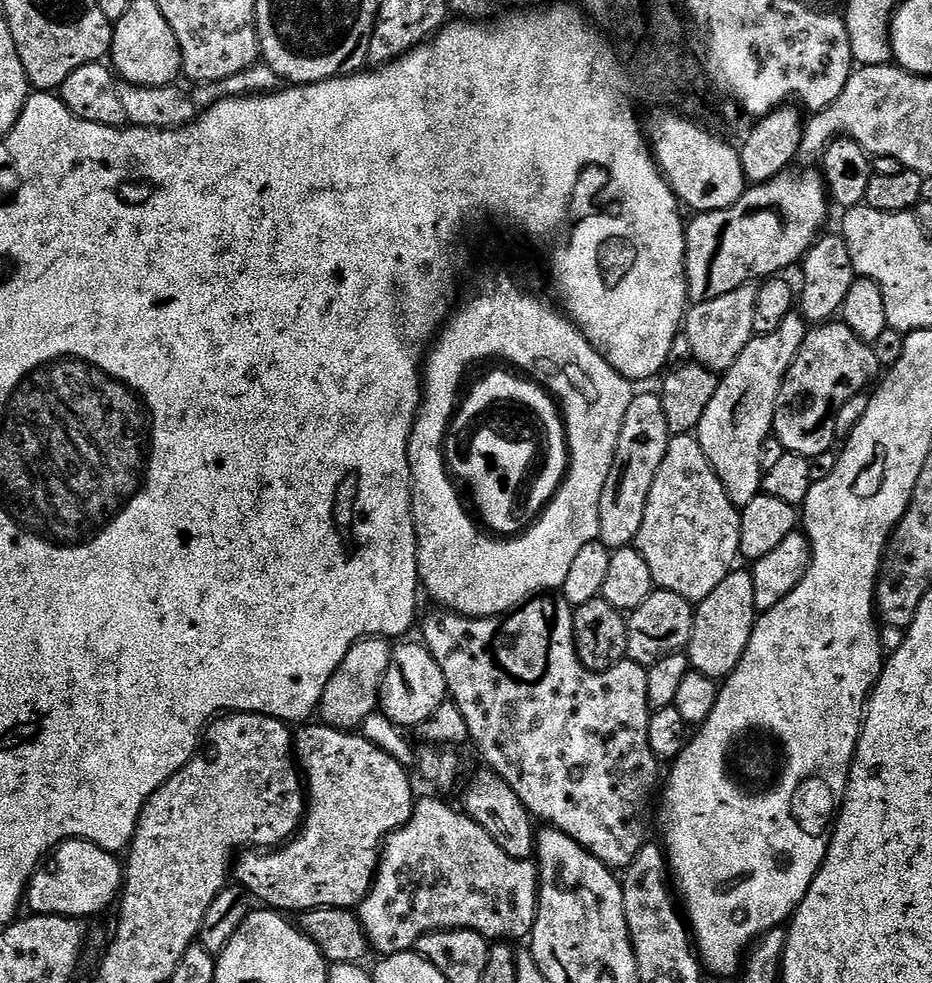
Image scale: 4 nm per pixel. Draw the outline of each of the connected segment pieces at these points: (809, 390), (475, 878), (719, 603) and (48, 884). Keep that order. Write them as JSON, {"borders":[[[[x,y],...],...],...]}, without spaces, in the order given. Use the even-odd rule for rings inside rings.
{"borders":[[[[825,322],[809,327],[794,362],[776,391],[776,405],[772,411],[774,440],[781,444],[784,452],[797,452],[809,458],[833,451],[836,411],[851,396],[861,395],[868,383],[873,383],[876,368],[878,361],[872,346],[862,342],[850,326]]],[[[417,799],[412,805],[412,817],[396,831],[389,832],[378,853],[372,888],[358,906],[360,922],[373,953],[380,952],[385,957],[411,952],[422,934],[443,928],[469,928],[492,942],[531,937],[536,909],[540,906],[540,878],[535,863],[510,858],[478,822],[456,808],[440,800]]],[[[733,570],[710,598],[695,605],[694,630],[686,649],[693,672],[717,682],[723,681],[738,666],[742,654],[748,649],[752,628],[756,625],[757,610],[754,606],[754,586],[751,571]]],[[[66,840],[54,854],[49,855],[41,863],[28,883],[26,893],[26,908],[29,913],[38,916],[71,916],[73,918],[85,918],[84,916],[96,916],[104,912],[108,907],[117,903],[118,897],[124,886],[125,865],[118,861],[117,853],[107,852],[105,848],[95,840]]]]}

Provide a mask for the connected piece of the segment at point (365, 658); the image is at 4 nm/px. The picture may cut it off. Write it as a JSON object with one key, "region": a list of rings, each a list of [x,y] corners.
{"region":[[[384,638],[360,640],[342,658],[338,670],[326,682],[326,690],[320,699],[318,716],[323,723],[331,728],[356,730],[363,725],[367,716],[373,715],[378,708],[380,686],[386,674],[386,666],[390,664],[393,645]]]}

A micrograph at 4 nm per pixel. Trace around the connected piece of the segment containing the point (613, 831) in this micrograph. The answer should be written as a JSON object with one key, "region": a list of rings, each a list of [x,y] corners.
{"region":[[[537,594],[524,601],[519,608],[513,608],[507,615],[491,616],[460,616],[456,612],[435,610],[428,617],[421,619],[418,624],[419,639],[428,653],[442,666],[446,674],[446,686],[451,703],[462,710],[462,718],[466,718],[466,726],[470,730],[470,741],[480,751],[491,771],[497,772],[509,786],[518,794],[520,801],[526,806],[537,821],[556,828],[562,834],[574,838],[578,846],[582,846],[594,858],[607,864],[613,870],[624,870],[639,854],[639,850],[646,843],[644,835],[648,832],[648,807],[652,804],[652,795],[657,795],[656,779],[660,776],[661,765],[654,758],[650,750],[648,737],[648,668],[642,664],[625,658],[620,664],[615,664],[605,672],[591,672],[582,666],[574,646],[572,633],[573,605],[564,601],[560,594]]]}

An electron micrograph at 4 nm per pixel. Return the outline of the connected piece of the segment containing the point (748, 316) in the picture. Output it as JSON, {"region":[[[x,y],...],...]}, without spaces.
{"region":[[[745,286],[735,288],[730,294],[722,294],[722,298],[689,307],[682,332],[689,338],[691,359],[695,363],[717,374],[723,374],[730,366],[734,366],[734,362],[754,335],[755,297],[756,288]]]}

